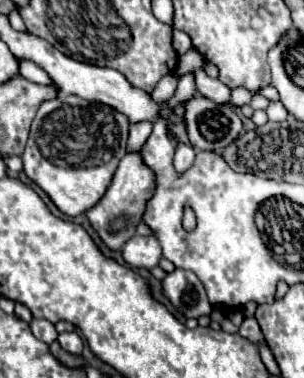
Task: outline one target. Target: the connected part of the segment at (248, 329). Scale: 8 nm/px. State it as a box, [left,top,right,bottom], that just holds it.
[239,318,265,346]

